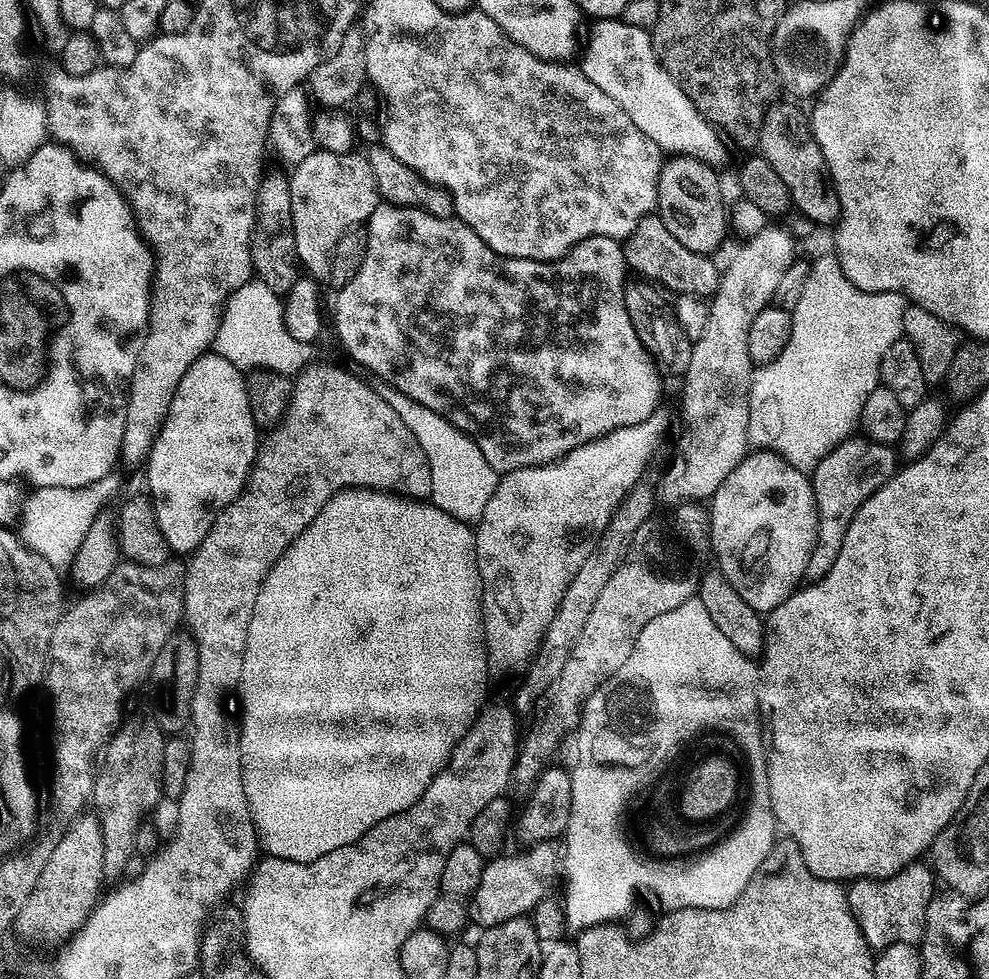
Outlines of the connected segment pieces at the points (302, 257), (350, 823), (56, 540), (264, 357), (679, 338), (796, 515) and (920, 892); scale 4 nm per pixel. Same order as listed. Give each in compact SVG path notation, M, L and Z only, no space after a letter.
M312 152L291 169L292 178L287 181L292 203L291 235L297 244L299 261L308 264L307 275L320 282L327 279L327 263L332 260L332 250L338 246L338 238L346 234L349 226L360 226L368 221L382 202L368 157L361 153L359 156L357 152Z
M377 383L375 389L382 402L387 402L394 409L394 414L406 422L422 446L430 466L431 502L409 502L390 492L365 488L345 488L343 492L334 494L330 502L322 506L314 522L310 522L310 526L284 551L282 558L262 582L246 634L242 678L238 685L240 704L244 707L240 769L259 847L269 856L290 862L314 862L322 858L322 854L338 850L338 846L350 846L378 822L414 806L414 802L422 798L426 786L430 786L433 778L445 768L454 746L466 735L469 726L475 722L486 704L484 695L488 692L490 657L488 647L484 645L484 611L476 561L476 533L460 520L479 521L482 510L486 510L486 502L490 502L490 494L494 494L498 474L490 462L486 462L476 443L446 418L414 402L414 398L402 394L389 384Z
M119 471L107 472L98 482L81 488L41 488L37 495L26 504L24 532L22 539L28 547L52 564L71 565L75 551L82 543L82 538L89 533L90 526L101 513L108 508L107 504L120 492Z
M253 278L247 280L238 290L234 290L224 304L220 313L220 324L216 327L216 337L214 339L214 350L226 362L234 362L234 366L241 370L263 370L265 373L276 373L280 377L295 377L313 363L313 345L306 342L298 342L298 338L292 337L290 330L286 330L284 325L284 306L279 295L270 290L265 282Z
M643 278L635 282L637 284L629 283L625 287L624 301L626 302L626 314L630 314L630 322L642 342L645 353L655 362L657 369L663 375L665 372L668 376L683 377L690 366L690 354L694 341L682 330L676 317L673 301L657 285Z
M752 450L728 475L726 482L718 486L718 490L710 498L711 504L710 552L712 548L716 555L715 567L719 568L730 585L738 590L743 601L748 602L756 613L772 612L801 587L808 571L818 530L818 514L811 479L777 452Z
M913 862L885 880L854 880L847 885L848 905L869 949L879 950L921 939L924 915L934 895L932 880L934 872L927 863Z

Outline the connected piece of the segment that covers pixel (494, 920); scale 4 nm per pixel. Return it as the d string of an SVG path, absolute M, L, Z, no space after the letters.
M545 842L525 847L523 850L525 852L496 856L485 863L482 878L467 905L471 923L476 923L477 929L493 928L502 922L521 919L525 914L531 913L536 903L550 896L551 888L555 884L557 887L558 871L562 866L557 845Z

